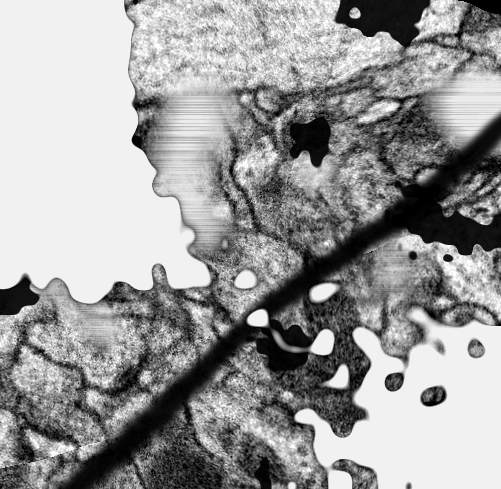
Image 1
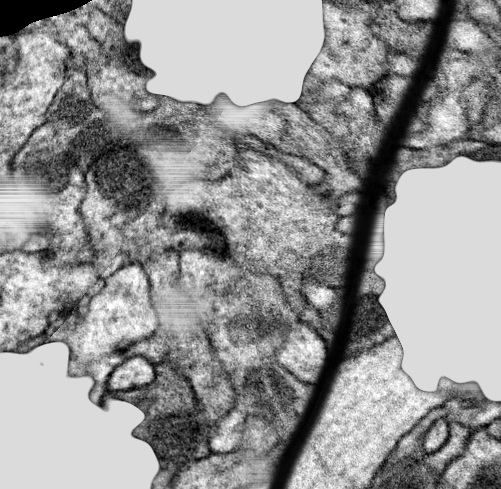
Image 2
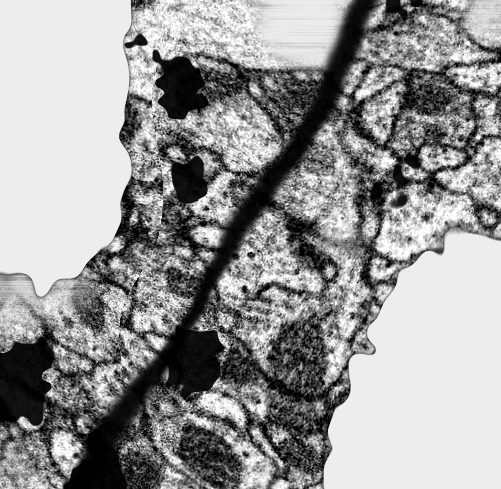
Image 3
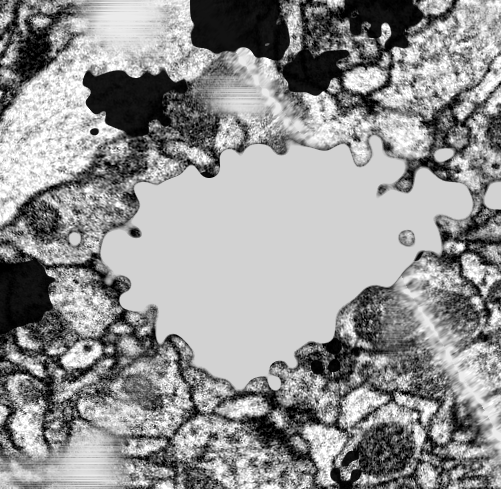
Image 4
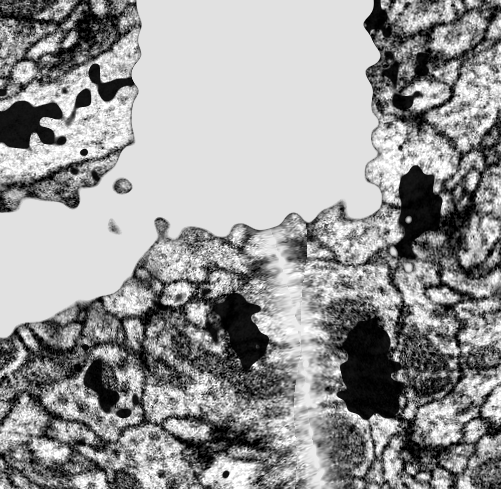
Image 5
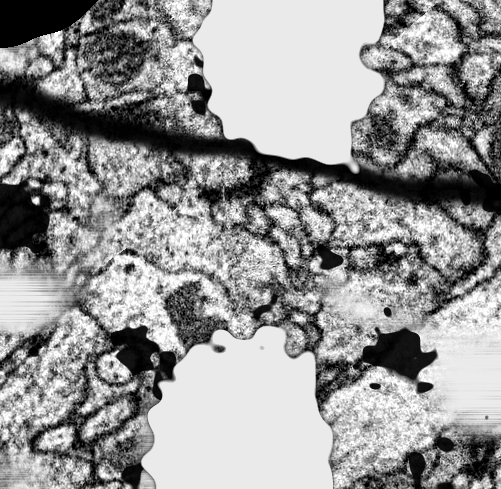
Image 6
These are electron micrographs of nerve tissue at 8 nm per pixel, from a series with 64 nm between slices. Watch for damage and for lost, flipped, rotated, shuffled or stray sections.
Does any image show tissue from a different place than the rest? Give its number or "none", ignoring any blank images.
none

